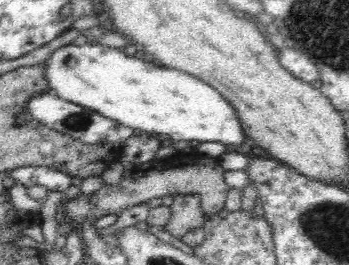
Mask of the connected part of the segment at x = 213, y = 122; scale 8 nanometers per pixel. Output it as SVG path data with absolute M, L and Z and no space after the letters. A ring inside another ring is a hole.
M91 41L86 45L69 44L59 47L43 65L45 65L46 82L49 83L52 93L65 101L99 112L124 127L139 129L141 133L149 133L152 136L168 137L175 142L199 141L199 143L243 145L245 141L242 122L237 118L233 105L227 102L214 87L193 75L167 67L155 67L141 59L129 57L117 49Z

